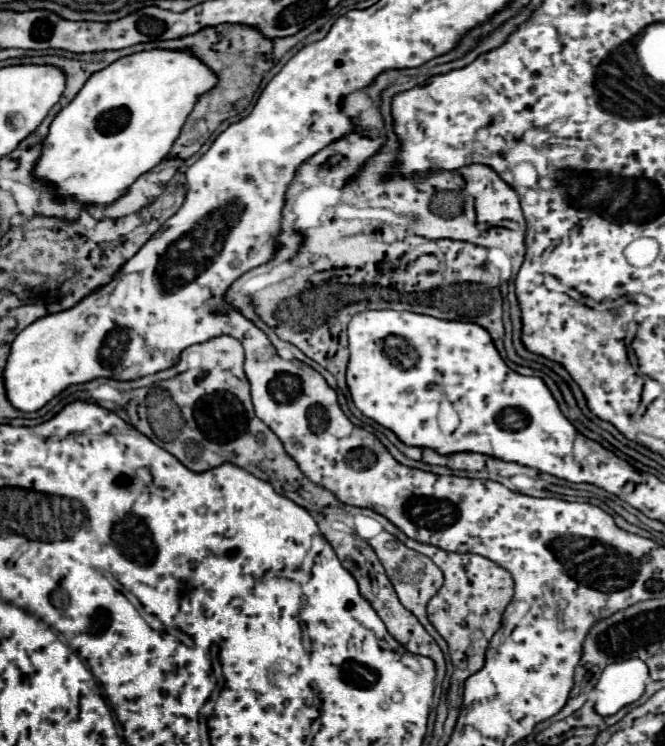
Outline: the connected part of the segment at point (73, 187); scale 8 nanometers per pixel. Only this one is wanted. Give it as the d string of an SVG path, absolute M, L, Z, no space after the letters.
M152 49L122 57L94 73L70 105L54 117L46 139L42 141L42 153L32 175L44 185L52 185L58 201L66 199L78 205L110 205L122 197L142 173L156 167L168 155L194 103L214 85L216 75L190 51Z

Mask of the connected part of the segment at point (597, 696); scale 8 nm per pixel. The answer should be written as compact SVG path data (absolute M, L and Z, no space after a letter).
M626 659L606 667L594 687L594 711L602 717L618 713L622 707L638 701L644 695L648 667L642 659Z

